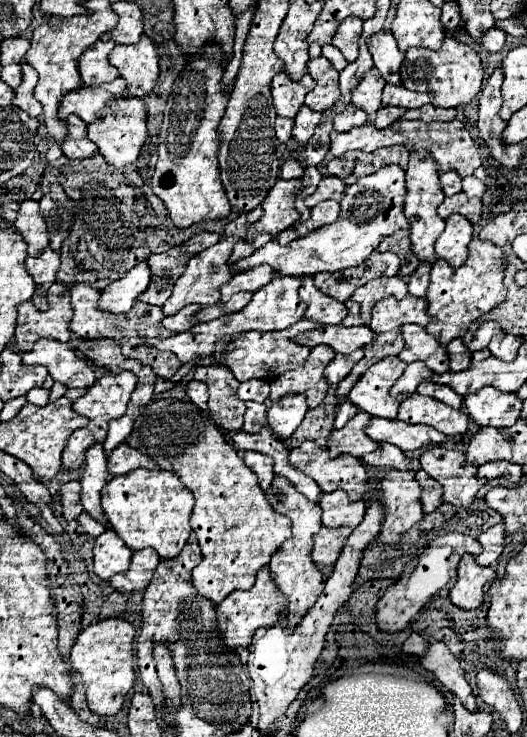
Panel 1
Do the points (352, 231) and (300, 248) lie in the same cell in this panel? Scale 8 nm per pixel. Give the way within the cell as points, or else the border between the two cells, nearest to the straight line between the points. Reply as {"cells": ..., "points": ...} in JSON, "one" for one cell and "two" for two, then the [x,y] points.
{"cells":"one","points":[[332,248]]}

